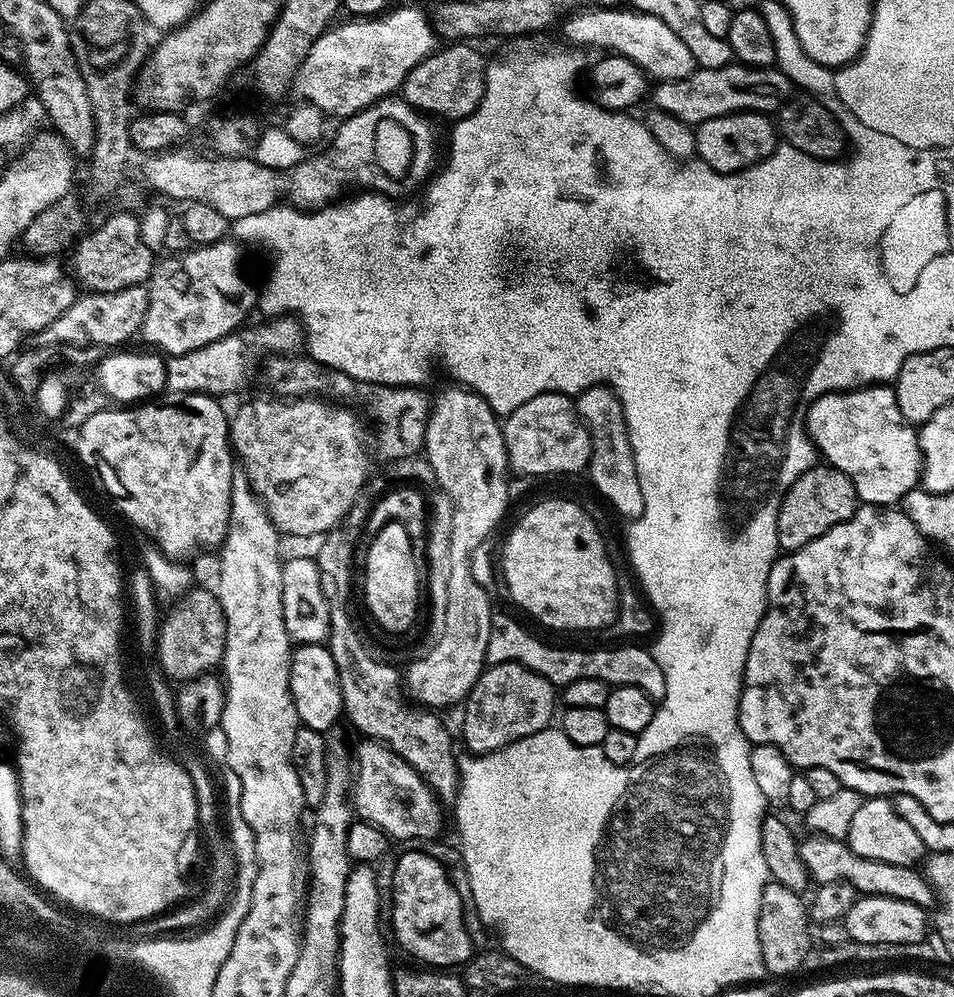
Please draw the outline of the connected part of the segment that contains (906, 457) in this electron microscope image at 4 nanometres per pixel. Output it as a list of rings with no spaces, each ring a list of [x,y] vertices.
[[[874,384],[867,388],[854,388],[851,392],[827,392],[808,407],[806,427],[817,453],[854,482],[856,495],[865,504],[895,505],[903,501],[911,488],[921,483],[920,438],[917,429],[909,424],[898,406],[895,387]]]

